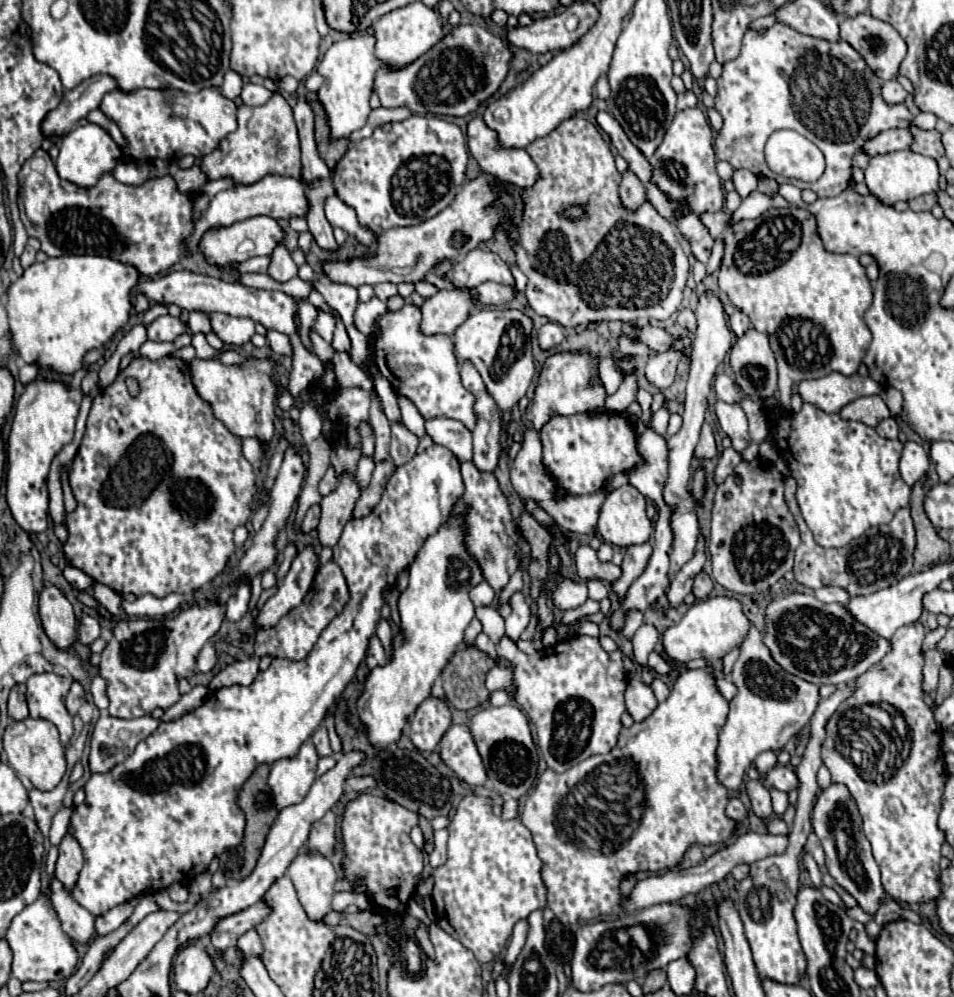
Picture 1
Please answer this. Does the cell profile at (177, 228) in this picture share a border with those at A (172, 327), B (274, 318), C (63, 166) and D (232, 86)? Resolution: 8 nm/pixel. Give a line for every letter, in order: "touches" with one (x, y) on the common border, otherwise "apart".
A: apart
B: touches (156, 276)
C: touches (74, 182)
D: apart

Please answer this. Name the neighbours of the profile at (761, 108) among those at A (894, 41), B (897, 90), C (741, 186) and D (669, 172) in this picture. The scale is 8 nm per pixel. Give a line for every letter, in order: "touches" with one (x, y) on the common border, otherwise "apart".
A: touches (863, 59)
B: touches (883, 98)
C: touches (748, 169)
D: touches (714, 147)

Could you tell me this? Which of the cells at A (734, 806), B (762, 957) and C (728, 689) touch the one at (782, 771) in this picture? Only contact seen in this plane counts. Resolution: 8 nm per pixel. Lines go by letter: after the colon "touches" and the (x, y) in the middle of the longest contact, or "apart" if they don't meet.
A: apart
B: touches (797, 777)
C: apart

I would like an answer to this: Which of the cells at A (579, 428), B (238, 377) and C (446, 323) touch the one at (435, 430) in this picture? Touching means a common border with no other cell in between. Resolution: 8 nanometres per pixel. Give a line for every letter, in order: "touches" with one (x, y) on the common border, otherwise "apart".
A: apart
B: apart
C: apart

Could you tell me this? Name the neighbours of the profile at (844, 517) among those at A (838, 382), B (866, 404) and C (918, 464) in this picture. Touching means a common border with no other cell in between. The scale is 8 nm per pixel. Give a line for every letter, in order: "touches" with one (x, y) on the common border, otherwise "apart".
A: touches (820, 408)
B: touches (856, 420)
C: touches (898, 467)

